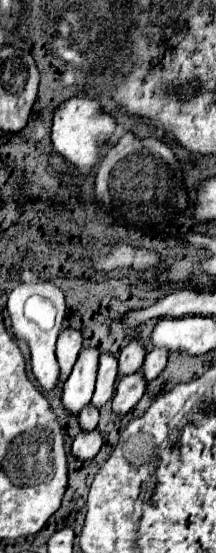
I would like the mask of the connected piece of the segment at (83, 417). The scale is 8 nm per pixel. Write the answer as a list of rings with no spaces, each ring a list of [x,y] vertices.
[[[88,404],[88,406],[78,414],[78,422],[80,422],[80,428],[82,428],[84,432],[92,432],[92,430],[96,428],[96,424],[98,424],[98,410]]]

